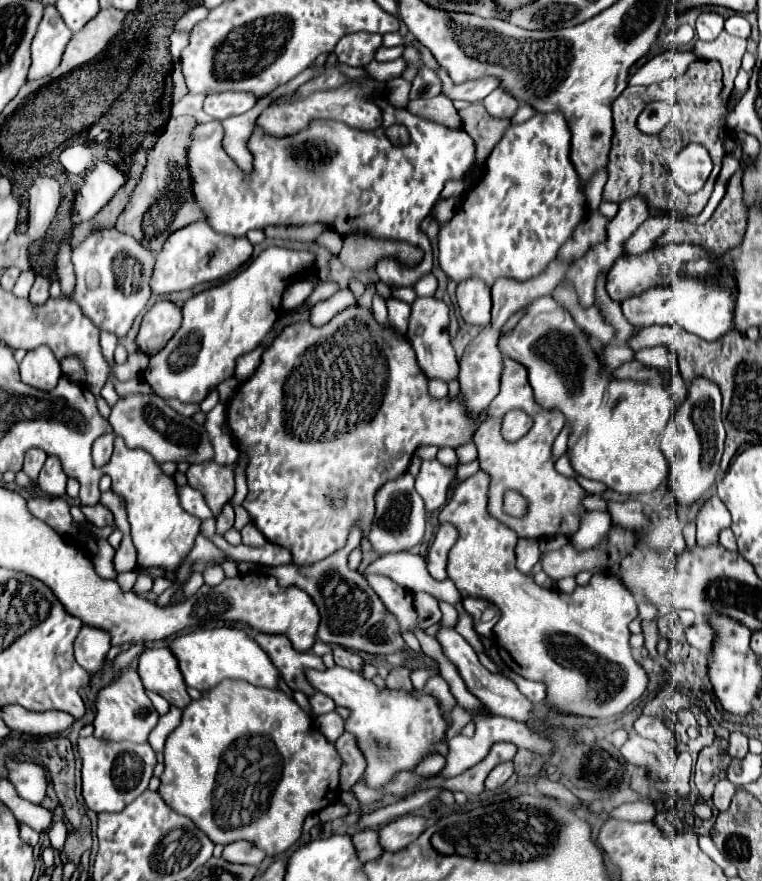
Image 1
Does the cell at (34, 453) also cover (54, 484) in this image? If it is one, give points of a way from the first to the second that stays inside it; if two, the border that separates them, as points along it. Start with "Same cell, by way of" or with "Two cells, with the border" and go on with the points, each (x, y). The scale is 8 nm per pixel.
Two cells, with the border (37, 481), (37, 478), (39, 477), (39, 474), (41, 473), (43, 466), (45, 465), (48, 455)

